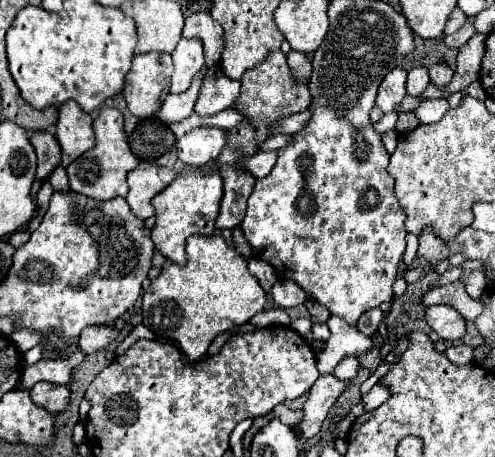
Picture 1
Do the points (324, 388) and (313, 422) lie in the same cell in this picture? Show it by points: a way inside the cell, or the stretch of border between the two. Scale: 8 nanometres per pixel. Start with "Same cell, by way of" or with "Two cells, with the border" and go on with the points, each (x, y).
Same cell, by way of (317, 405)

